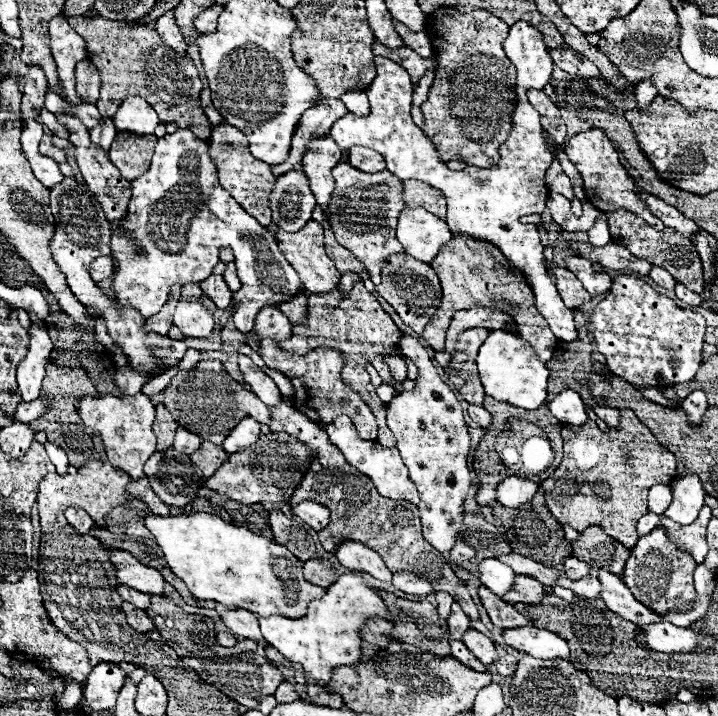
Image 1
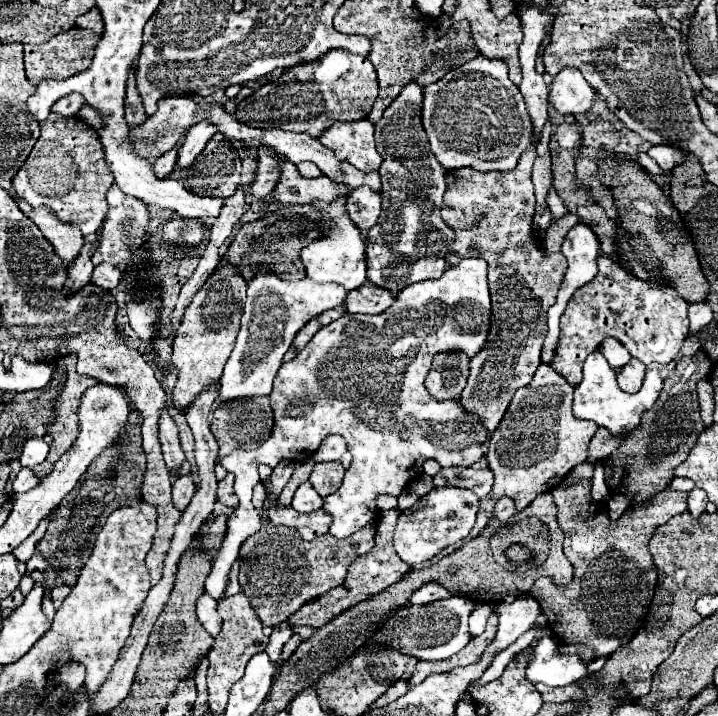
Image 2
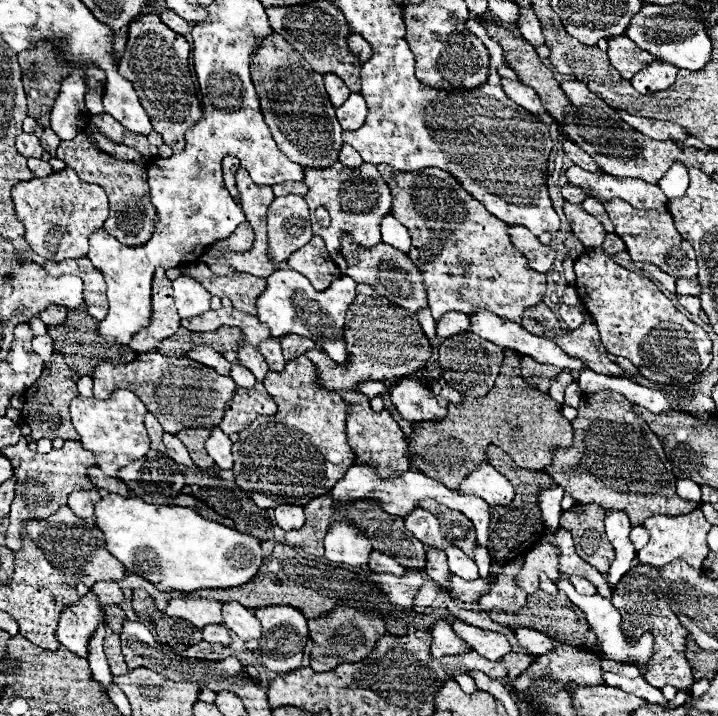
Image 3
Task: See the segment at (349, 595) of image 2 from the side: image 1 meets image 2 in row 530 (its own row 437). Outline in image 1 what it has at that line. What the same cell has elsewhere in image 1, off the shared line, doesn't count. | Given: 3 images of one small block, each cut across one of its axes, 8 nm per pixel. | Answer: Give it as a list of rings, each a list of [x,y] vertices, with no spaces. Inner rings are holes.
[[[356,282],[354,290],[350,292],[350,296],[346,300],[338,298],[338,290],[328,292],[328,294],[316,294],[308,298],[308,322],[304,326],[292,326],[292,338],[282,342],[280,346],[290,352],[290,354],[308,354],[314,348],[320,346],[328,346],[328,348],[336,348],[344,354],[344,360],[348,362],[348,368],[344,370],[344,382],[350,384],[360,396],[362,400],[374,410],[374,416],[378,420],[378,434],[380,434],[380,442],[386,448],[394,446],[396,440],[390,432],[390,428],[386,426],[386,404],[376,396],[376,388],[370,384],[368,372],[366,372],[366,362],[374,364],[374,366],[384,366],[384,352],[388,352],[388,348],[392,348],[392,352],[398,352],[400,346],[400,336],[402,332],[396,328],[396,324],[392,322],[392,318],[382,310],[380,302],[372,296],[372,292],[368,292],[364,288],[364,282]]]

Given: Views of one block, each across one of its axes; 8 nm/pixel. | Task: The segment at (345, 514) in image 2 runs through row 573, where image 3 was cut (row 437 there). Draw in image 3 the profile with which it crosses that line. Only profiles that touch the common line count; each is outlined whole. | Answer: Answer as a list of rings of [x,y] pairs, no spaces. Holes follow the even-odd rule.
[[[220,428],[212,430],[212,434],[206,442],[206,450],[214,458],[218,468],[222,468],[222,470],[232,468],[232,440]]]

